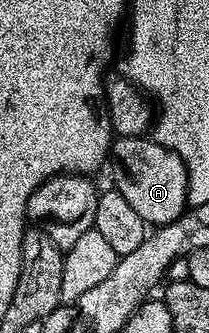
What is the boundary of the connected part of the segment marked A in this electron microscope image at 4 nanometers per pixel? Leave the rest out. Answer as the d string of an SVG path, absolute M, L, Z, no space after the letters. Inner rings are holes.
M118 137L110 145L110 153L108 156L108 168L114 174L113 190L120 193L120 197L124 197L124 201L128 201L128 205L132 205L132 209L136 209L136 213L140 213L140 217L147 225L165 225L176 221L187 210L188 204L186 194L188 193L188 179L186 166L184 161L176 153L172 153L172 149L168 149L164 145L155 143L153 138L139 137Z

